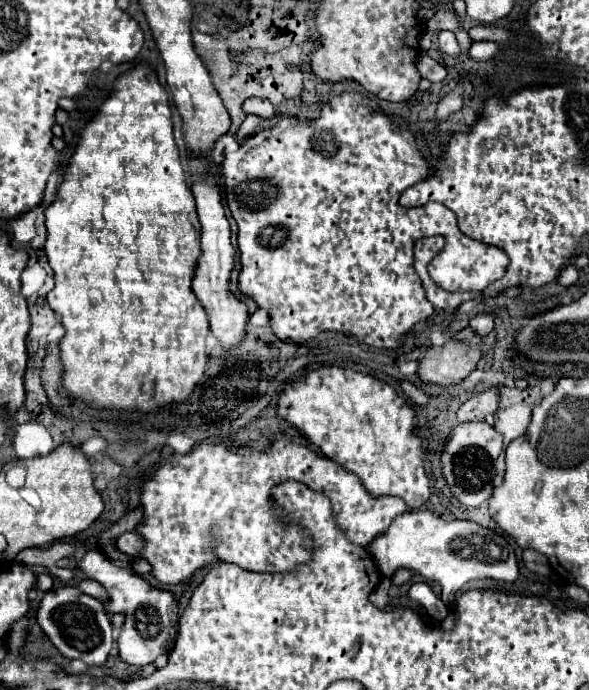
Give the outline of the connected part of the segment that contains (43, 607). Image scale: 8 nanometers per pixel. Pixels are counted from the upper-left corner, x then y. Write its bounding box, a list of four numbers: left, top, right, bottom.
[37,587,111,665]

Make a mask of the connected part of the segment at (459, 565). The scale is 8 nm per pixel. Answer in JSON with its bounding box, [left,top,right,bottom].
[367,509,519,607]

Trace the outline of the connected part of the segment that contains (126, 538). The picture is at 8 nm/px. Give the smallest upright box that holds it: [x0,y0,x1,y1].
[115,531,143,559]

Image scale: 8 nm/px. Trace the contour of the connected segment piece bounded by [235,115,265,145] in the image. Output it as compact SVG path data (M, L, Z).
M247 115L245 117L245 121L243 121L243 125L239 127L239 131L235 133L235 141L241 145L241 143L245 143L255 131L259 131L261 127L263 127L263 117L259 117L259 115Z

